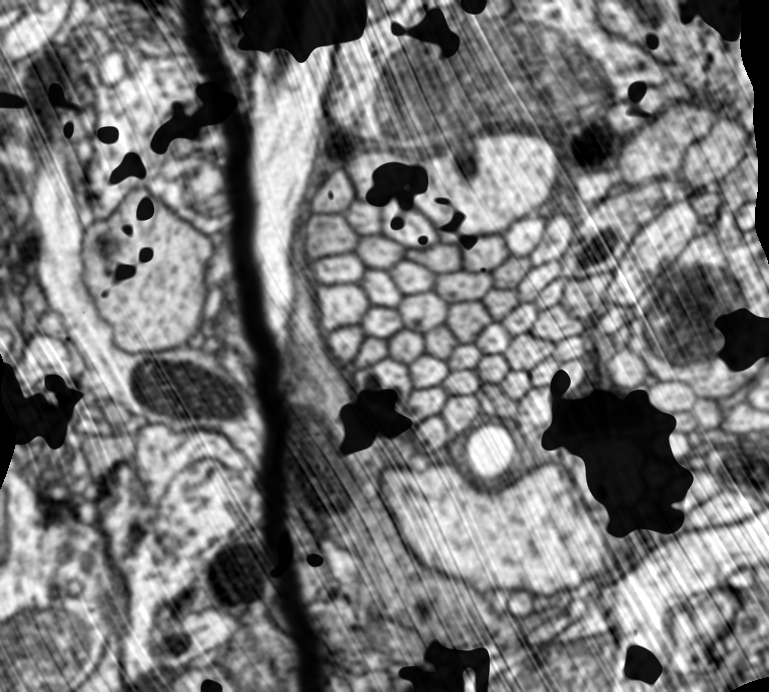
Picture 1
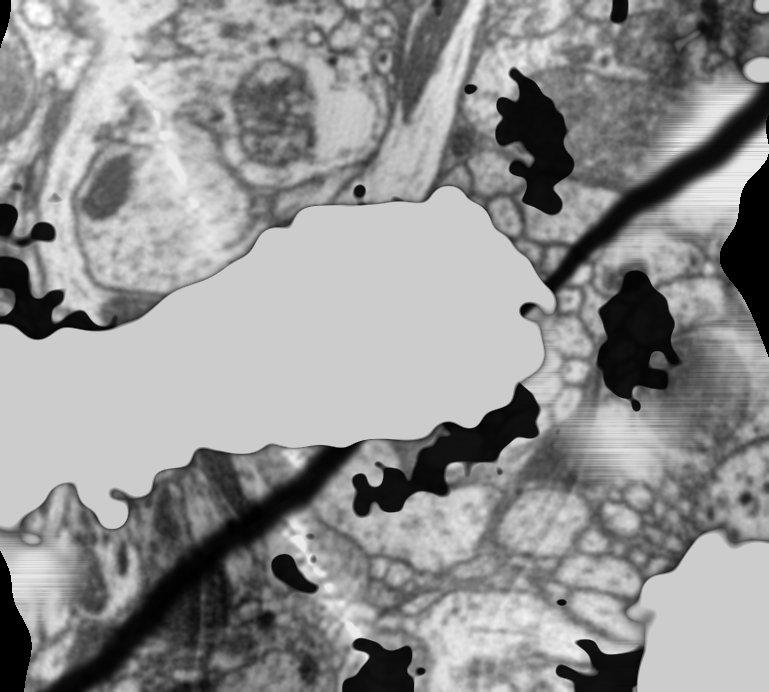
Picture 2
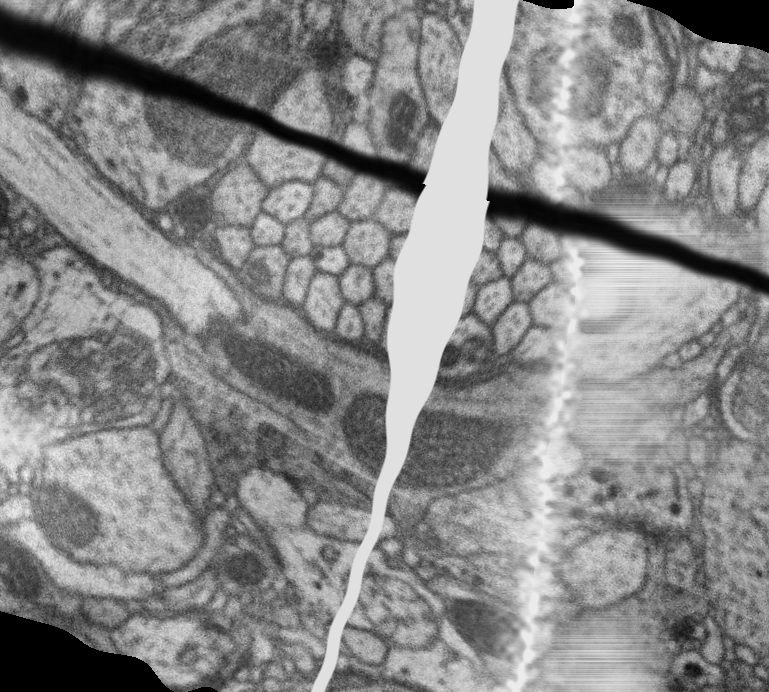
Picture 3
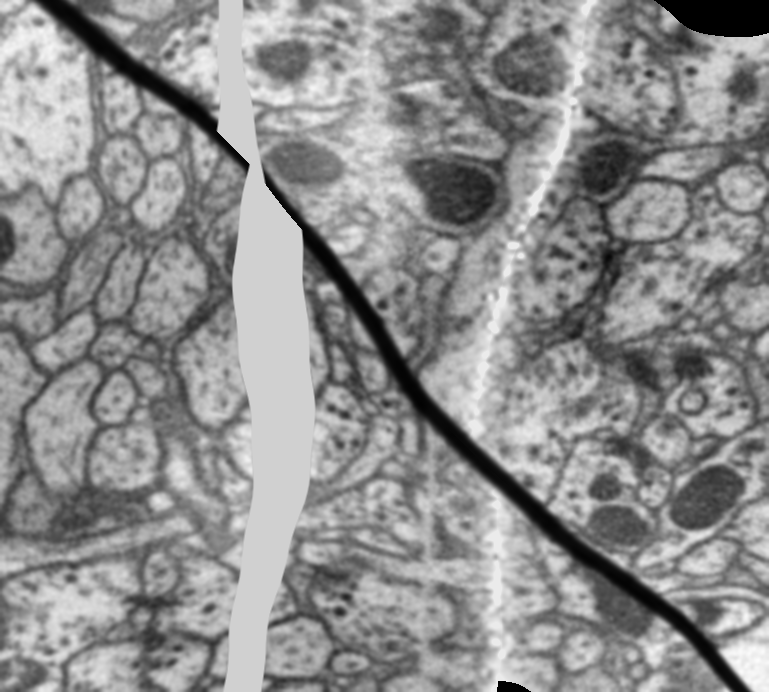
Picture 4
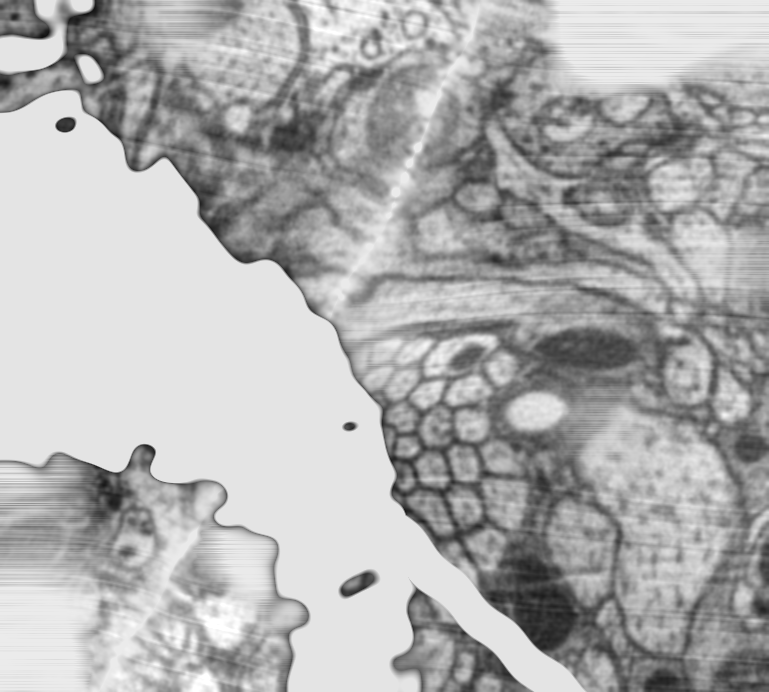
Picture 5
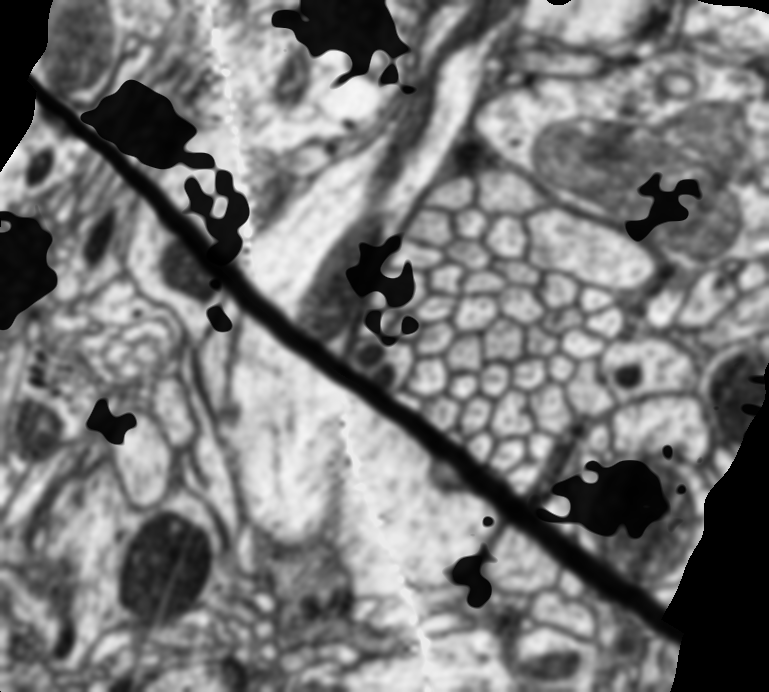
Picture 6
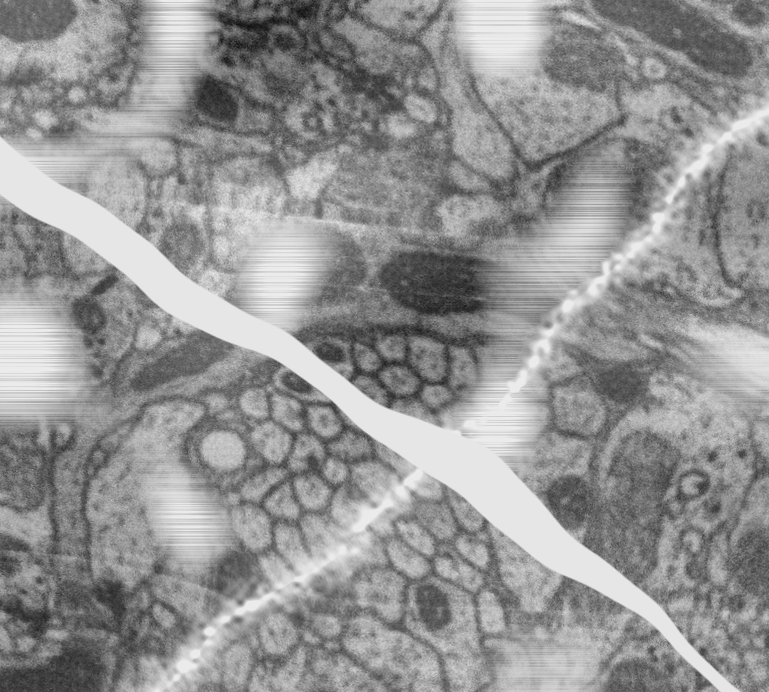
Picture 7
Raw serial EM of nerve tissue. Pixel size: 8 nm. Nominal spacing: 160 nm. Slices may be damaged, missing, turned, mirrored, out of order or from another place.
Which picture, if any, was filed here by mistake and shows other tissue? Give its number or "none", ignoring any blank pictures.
4

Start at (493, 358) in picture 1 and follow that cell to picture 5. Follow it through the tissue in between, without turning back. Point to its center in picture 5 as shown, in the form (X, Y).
(431, 470)

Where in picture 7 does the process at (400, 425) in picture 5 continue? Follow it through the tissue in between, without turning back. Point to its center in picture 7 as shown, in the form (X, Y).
(351, 445)

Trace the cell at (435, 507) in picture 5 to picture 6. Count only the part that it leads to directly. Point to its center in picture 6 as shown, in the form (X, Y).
(511, 414)

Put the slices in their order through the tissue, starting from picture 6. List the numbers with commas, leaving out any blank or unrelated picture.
6, 2, 1, 3, 7, 5

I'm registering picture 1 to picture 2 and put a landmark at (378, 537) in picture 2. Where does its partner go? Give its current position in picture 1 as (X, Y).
(487, 573)

